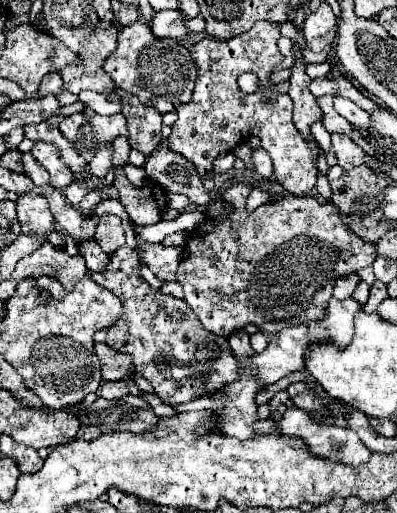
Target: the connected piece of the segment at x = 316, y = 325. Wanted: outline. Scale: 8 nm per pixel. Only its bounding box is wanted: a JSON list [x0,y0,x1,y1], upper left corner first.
[196,297,362,439]

